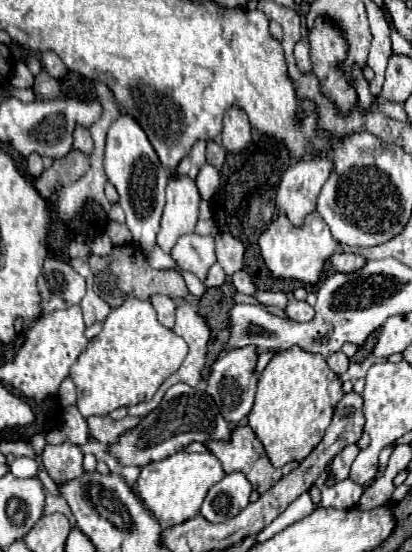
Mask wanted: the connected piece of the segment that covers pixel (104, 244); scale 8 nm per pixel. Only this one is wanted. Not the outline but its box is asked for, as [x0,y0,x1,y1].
[90,234,114,256]

